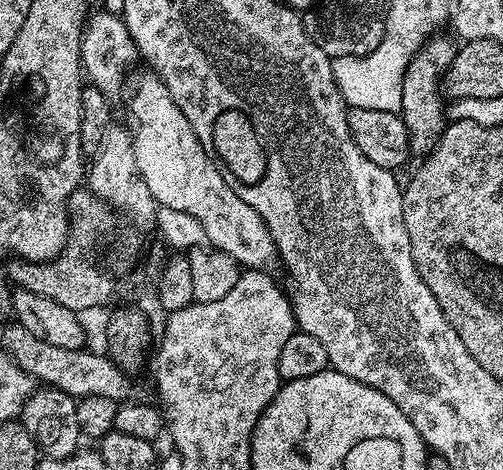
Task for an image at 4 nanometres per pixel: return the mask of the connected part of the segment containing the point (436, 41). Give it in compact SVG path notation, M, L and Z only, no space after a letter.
M444 34L429 36L410 61L402 83L402 105L399 114L408 130L410 152L417 157L423 157L435 149L436 142L440 140L440 134L446 126L446 99L442 94L442 80L444 72L454 61L458 43L451 34Z

